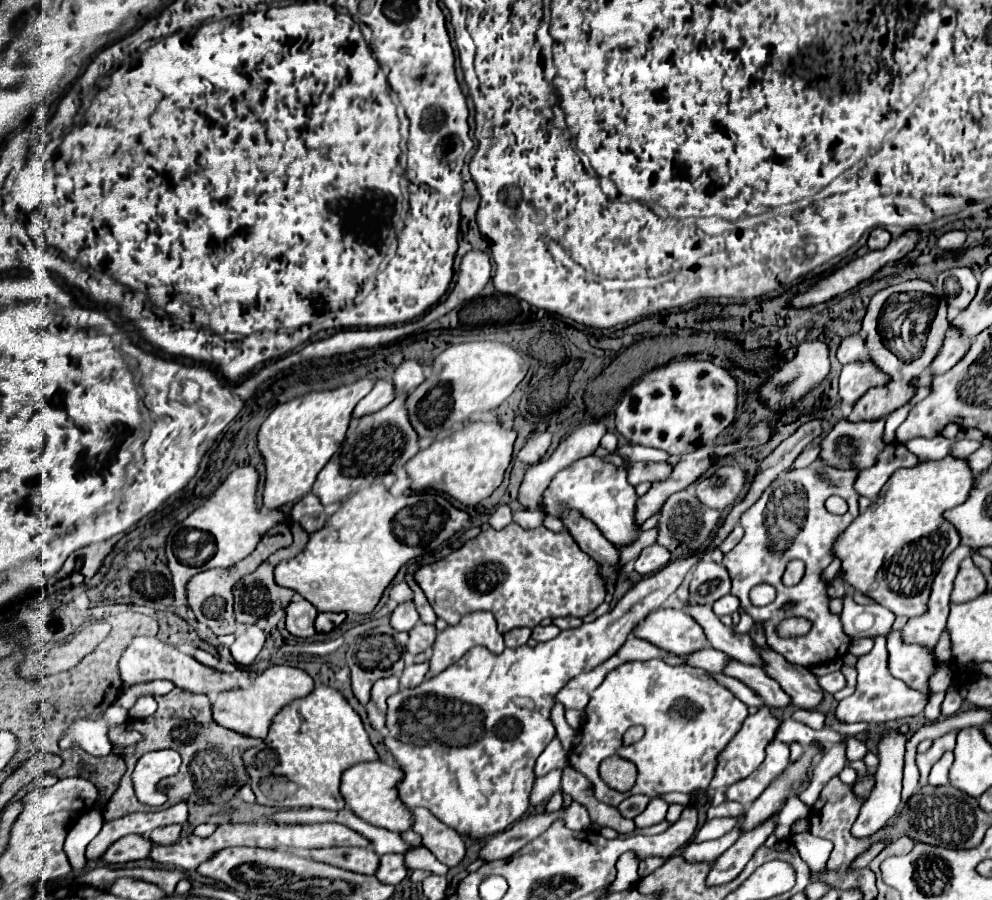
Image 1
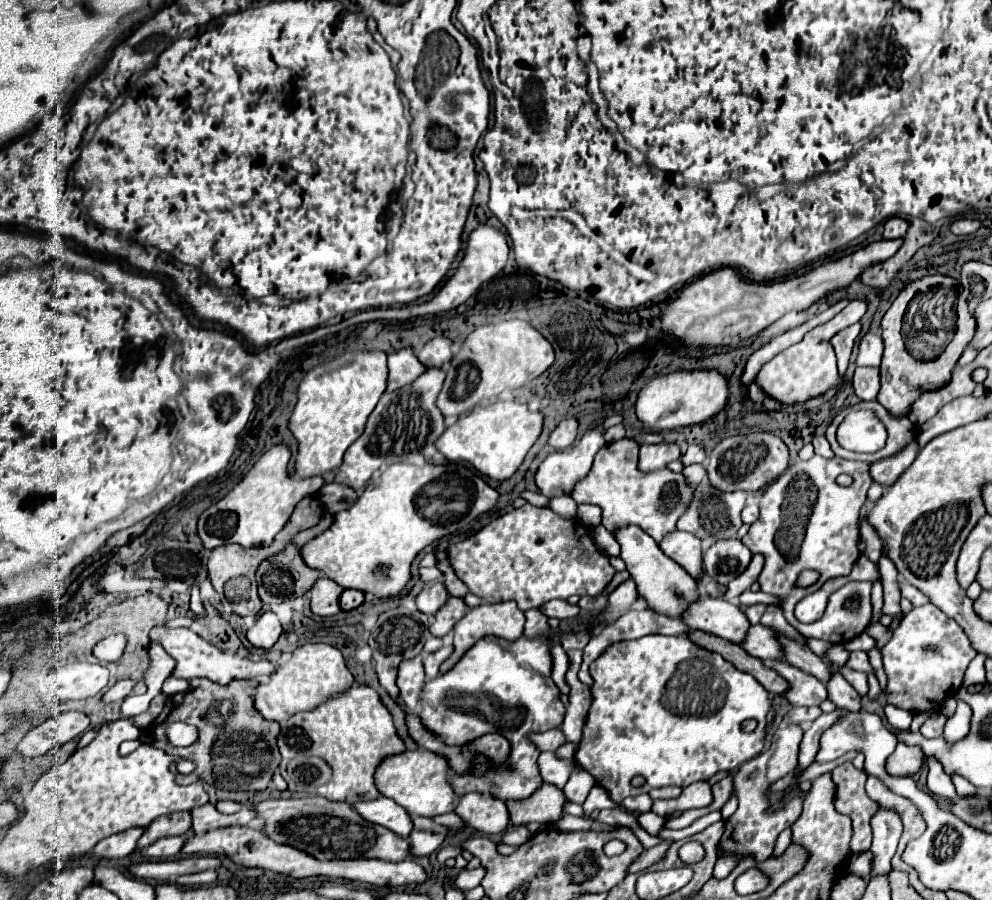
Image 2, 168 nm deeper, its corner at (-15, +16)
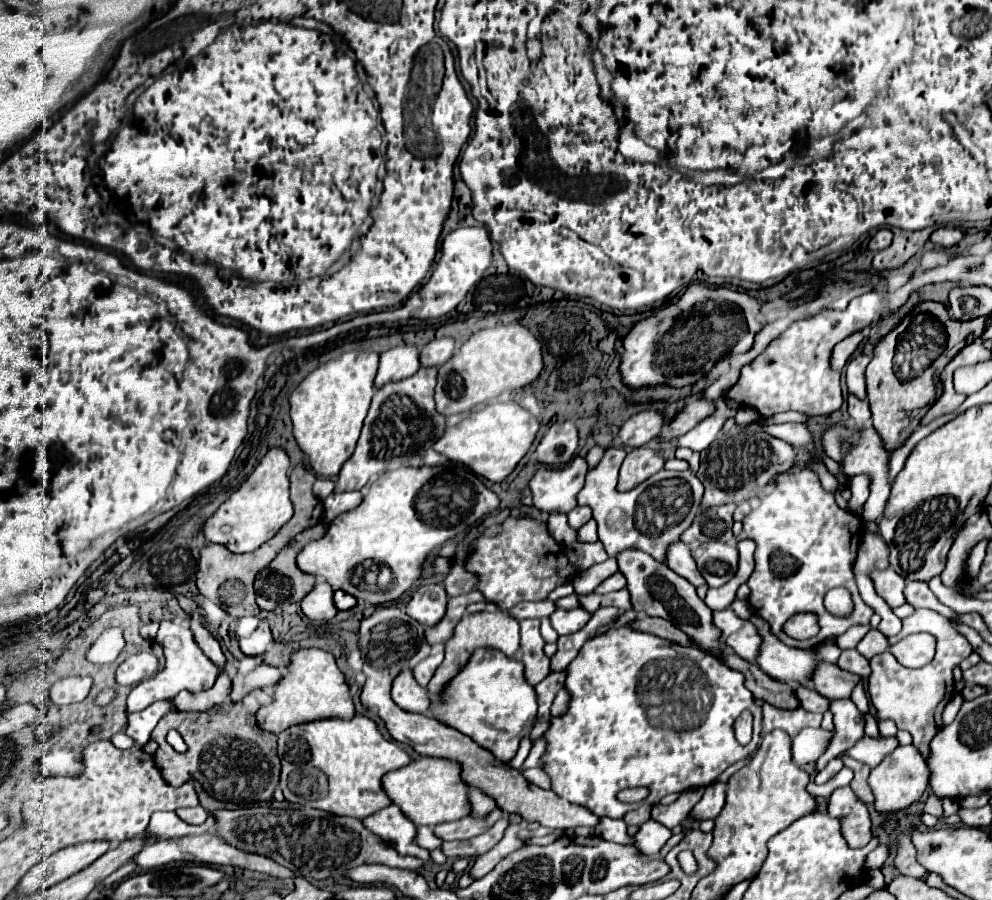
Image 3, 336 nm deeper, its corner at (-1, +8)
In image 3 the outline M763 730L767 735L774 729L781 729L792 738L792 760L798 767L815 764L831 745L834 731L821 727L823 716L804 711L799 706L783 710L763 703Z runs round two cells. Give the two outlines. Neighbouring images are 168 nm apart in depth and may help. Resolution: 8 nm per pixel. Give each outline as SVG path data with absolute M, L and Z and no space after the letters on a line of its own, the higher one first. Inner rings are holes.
M763 703L763 730L762 733L767 735L774 729L781 729L791 738L795 738L797 733L804 728L819 728L823 716L818 713L804 711L799 706L793 710L783 710Z
M804 728L792 738L792 760L798 767L815 764L831 745L834 731Z

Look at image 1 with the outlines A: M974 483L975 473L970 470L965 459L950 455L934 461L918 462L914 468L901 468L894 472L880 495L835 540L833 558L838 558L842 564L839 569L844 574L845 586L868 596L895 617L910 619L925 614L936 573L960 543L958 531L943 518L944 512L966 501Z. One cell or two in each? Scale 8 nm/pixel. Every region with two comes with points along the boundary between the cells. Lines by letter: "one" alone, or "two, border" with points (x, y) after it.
A: one

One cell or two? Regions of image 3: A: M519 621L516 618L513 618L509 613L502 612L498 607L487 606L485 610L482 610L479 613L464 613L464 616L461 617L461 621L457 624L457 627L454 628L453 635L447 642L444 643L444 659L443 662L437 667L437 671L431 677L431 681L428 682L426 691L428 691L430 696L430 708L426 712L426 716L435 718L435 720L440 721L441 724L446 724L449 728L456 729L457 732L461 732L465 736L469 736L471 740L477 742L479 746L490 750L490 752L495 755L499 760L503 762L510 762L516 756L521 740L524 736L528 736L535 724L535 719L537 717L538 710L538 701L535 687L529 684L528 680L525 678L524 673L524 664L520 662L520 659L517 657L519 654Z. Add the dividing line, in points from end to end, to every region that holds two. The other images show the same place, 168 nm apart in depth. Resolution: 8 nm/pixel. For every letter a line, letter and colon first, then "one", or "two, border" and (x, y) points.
A: two, border (516, 656), (507, 656), (492, 647), (478, 647), (443, 689), (438, 694), (430, 696)

